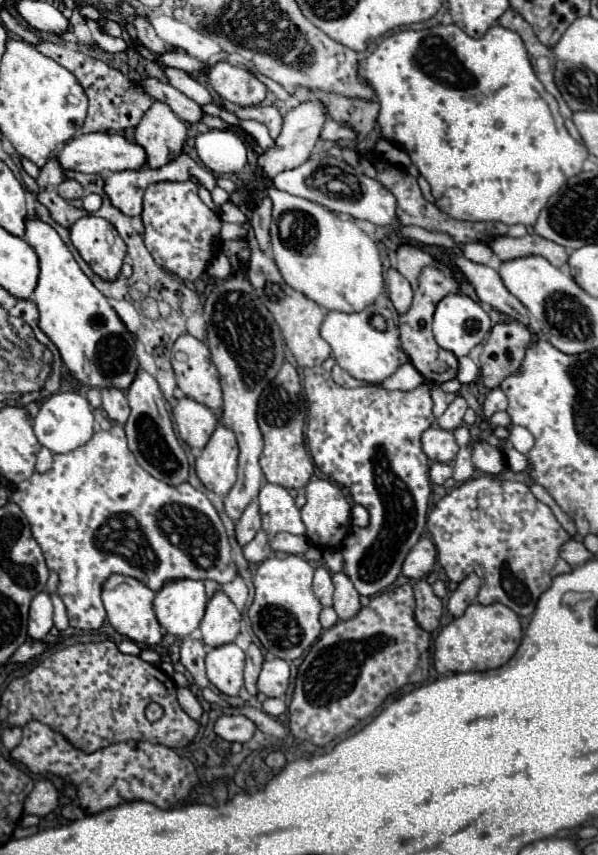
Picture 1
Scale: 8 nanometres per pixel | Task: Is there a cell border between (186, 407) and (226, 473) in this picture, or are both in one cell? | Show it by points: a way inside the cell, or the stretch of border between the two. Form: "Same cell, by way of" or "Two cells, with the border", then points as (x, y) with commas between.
Two cells, with the border (198, 451), (203, 450), (203, 447), (207, 445), (209, 439), (211, 439), (211, 435), (213, 435), (215, 429), (218, 427), (218, 424), (220, 422)

